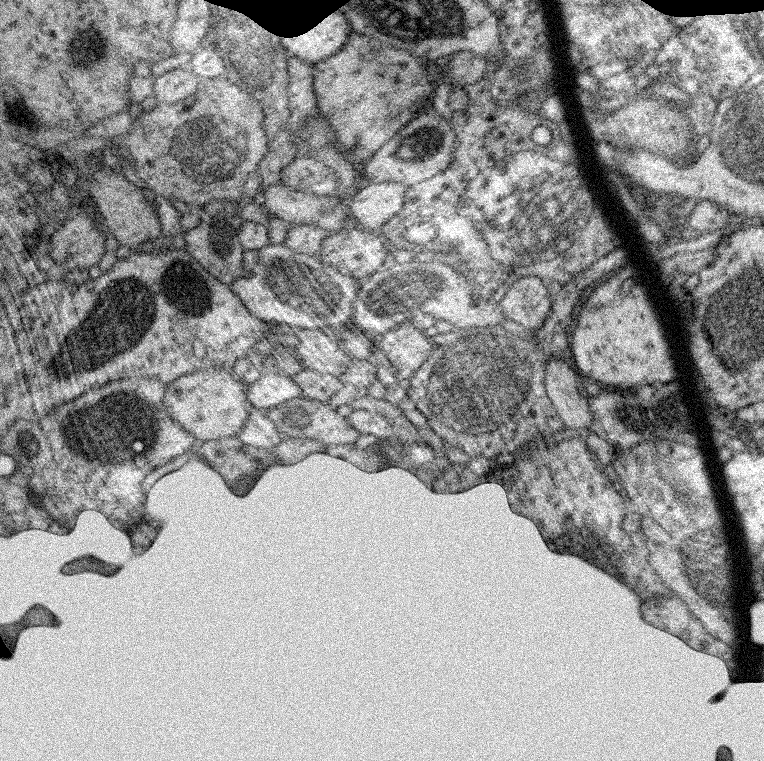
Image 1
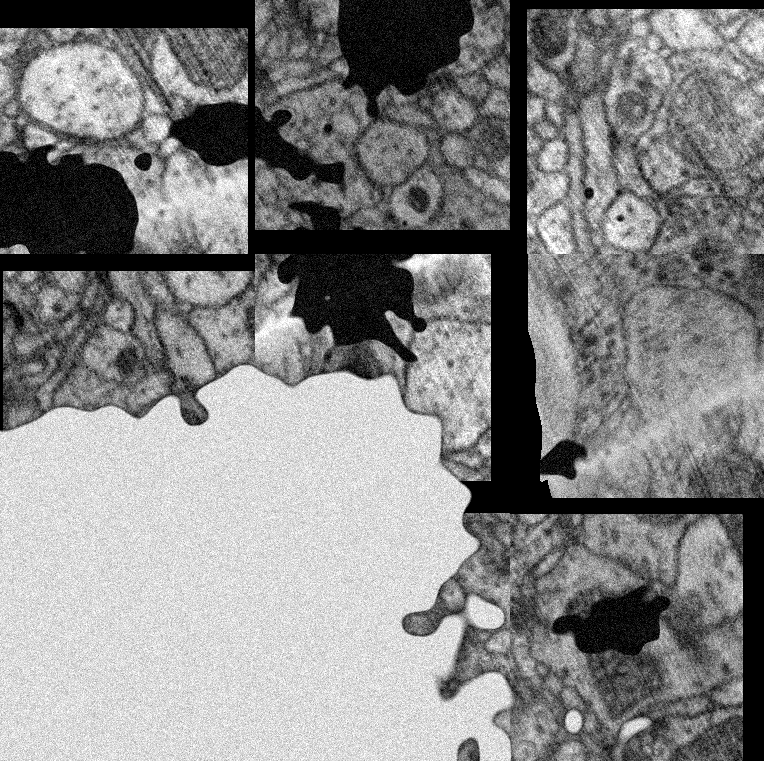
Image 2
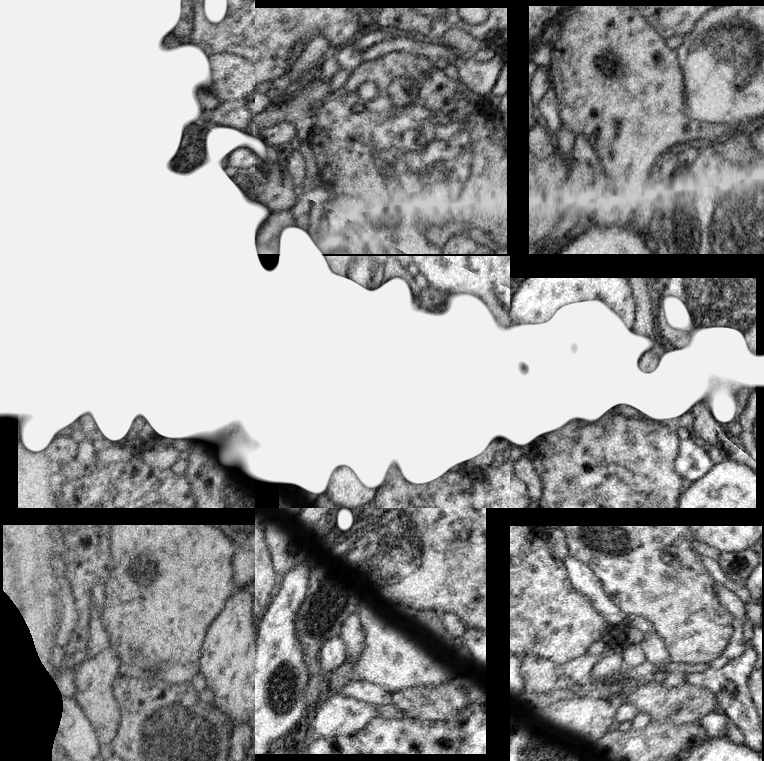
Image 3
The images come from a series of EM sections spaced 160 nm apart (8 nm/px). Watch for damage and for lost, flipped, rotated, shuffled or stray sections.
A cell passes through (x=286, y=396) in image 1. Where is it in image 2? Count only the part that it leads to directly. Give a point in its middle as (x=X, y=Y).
(x=453, y=109)

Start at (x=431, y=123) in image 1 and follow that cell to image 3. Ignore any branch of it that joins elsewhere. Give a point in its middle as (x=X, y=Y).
(x=296, y=111)

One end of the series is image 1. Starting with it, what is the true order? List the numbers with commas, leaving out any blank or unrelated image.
1, 3, 2

